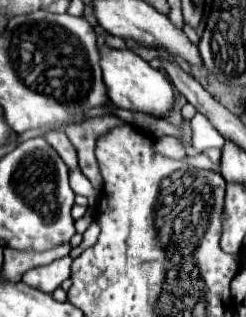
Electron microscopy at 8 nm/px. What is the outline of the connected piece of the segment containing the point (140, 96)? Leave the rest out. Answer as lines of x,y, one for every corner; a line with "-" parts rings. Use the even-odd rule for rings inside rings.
103,48
99,52
99,56
101,56
99,64
103,70
103,82
107,88
107,96
115,106
127,108
127,110
141,110
141,112
147,112
157,118
161,118
167,110
173,108
173,88
171,88
171,82
167,80
167,76
161,70
151,68
133,50

